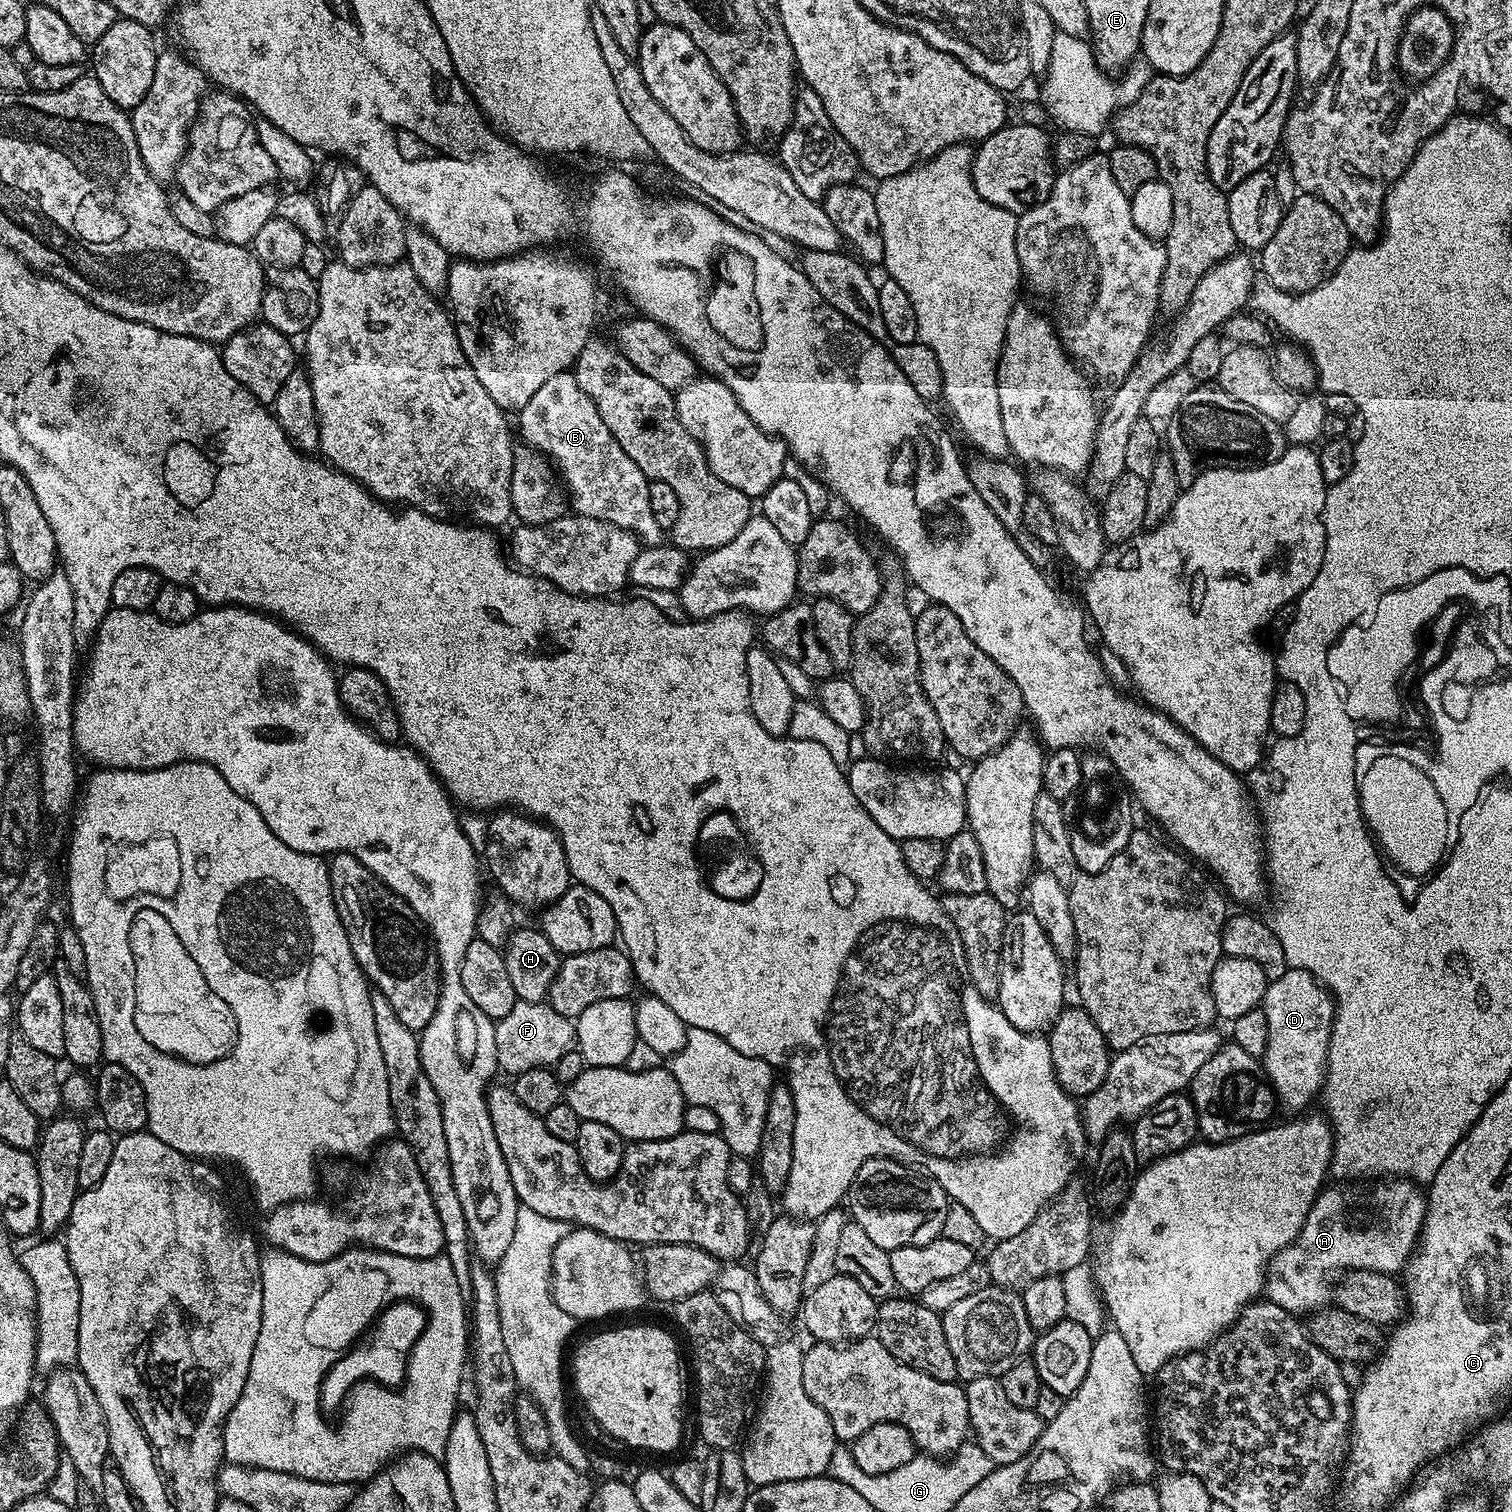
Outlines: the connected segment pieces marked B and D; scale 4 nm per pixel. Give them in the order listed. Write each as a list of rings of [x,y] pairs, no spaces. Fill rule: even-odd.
[[[571,371],[559,372],[545,382],[530,402],[518,413],[523,442],[529,449],[543,454],[564,475],[572,491],[572,504],[577,513],[632,532],[645,545],[661,543],[662,529],[650,514],[649,479],[634,466],[634,458],[618,446],[614,434],[602,422],[598,406],[578,386]]]
[[[1289,968],[1282,978],[1268,982],[1262,1007],[1268,1027],[1268,1041],[1262,1057],[1263,1071],[1277,1085],[1280,1083],[1284,1087],[1285,1094],[1294,1103],[1304,1104],[1326,1084],[1328,1039],[1332,1036],[1334,1019],[1333,997],[1309,972],[1303,972],[1301,968]]]

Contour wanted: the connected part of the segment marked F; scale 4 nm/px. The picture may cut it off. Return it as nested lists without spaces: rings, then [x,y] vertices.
[[[517,999],[514,1010],[506,1018],[495,1021],[496,1062],[501,1073],[516,1077],[526,1070],[554,1066],[562,1054],[573,1051],[577,1025],[569,1017],[558,1014],[547,1002]]]

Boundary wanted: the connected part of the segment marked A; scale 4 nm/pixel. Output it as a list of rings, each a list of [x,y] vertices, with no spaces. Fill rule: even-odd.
[[[1411,1179],[1385,1181],[1385,1184],[1329,1183],[1321,1187],[1300,1233],[1268,1261],[1263,1295],[1290,1313],[1311,1314],[1333,1299],[1334,1281],[1343,1273],[1352,1270],[1399,1273],[1418,1243],[1428,1201],[1421,1185]]]

